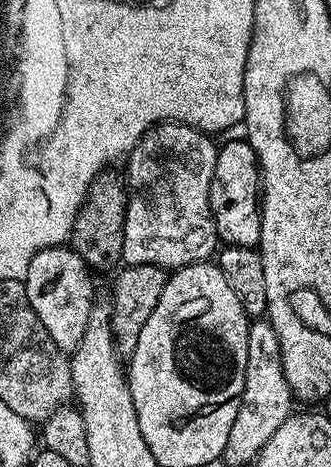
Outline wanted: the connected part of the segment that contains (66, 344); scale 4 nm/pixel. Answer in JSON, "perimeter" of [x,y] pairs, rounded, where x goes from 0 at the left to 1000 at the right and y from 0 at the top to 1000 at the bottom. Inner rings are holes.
{"perimeter":[[[199,525],[136,531],[124,540],[112,540],[112,548],[100,548],[100,557],[88,557],[88,582],[76,597],[88,651],[100,651],[100,668],[112,668],[112,685],[124,685],[124,694],[136,694],[136,711],[148,711],[148,719],[160,728],[160,737],[172,737],[172,745],[205,754],[221,752],[233,745],[233,737],[245,737],[245,728],[257,719],[257,702],[275,683],[275,657],[293,645],[275,593],[281,593],[278,580],[251,559],[251,550]]]}

